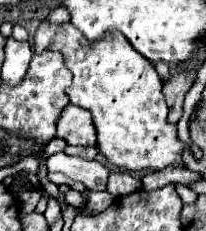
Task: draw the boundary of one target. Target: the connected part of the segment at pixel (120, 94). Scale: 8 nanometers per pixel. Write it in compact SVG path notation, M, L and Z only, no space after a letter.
M42 20L34 36L34 52L58 50L72 72L72 86L66 88L70 104L92 114L98 136L98 150L118 168L148 170L182 166L182 150L188 148L176 136L176 126L166 122L168 106L162 96L162 80L154 66L130 46L120 32L106 32L100 40L86 40L70 22L50 24Z

